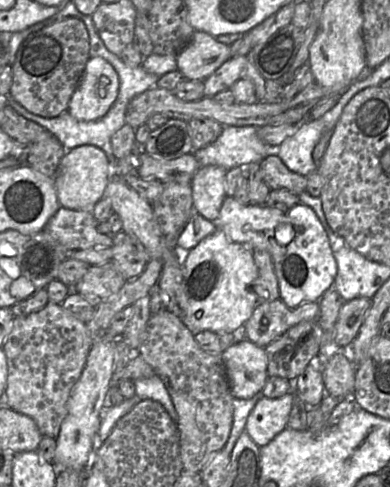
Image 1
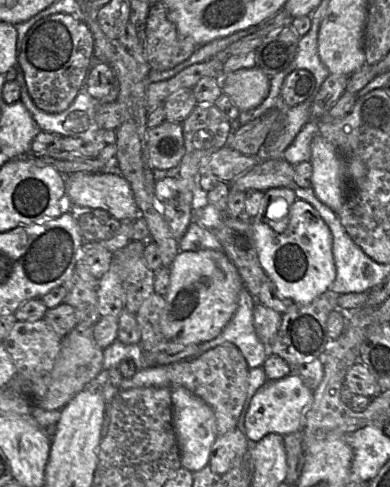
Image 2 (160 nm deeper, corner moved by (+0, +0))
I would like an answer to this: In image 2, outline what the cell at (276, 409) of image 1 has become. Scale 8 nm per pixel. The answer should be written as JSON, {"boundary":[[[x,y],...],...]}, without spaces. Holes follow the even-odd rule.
{"boundary":[[[295,372],[279,380],[268,380],[255,393],[245,417],[245,435],[249,442],[249,450],[268,434],[285,436],[303,431],[305,413],[312,400],[313,391],[305,386],[301,377]]]}

